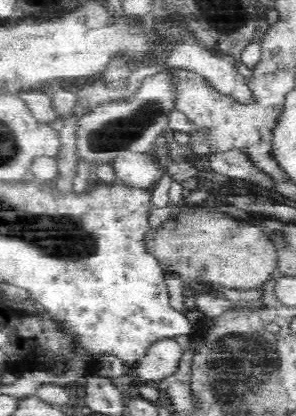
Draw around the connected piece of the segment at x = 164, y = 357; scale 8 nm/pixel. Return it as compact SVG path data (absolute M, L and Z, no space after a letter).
M175 338L157 341L145 356L131 365L135 373L133 377L137 379L131 382L132 390L129 394L135 394L133 387L139 383L153 385L155 382L175 375L179 371L182 357L183 349Z

